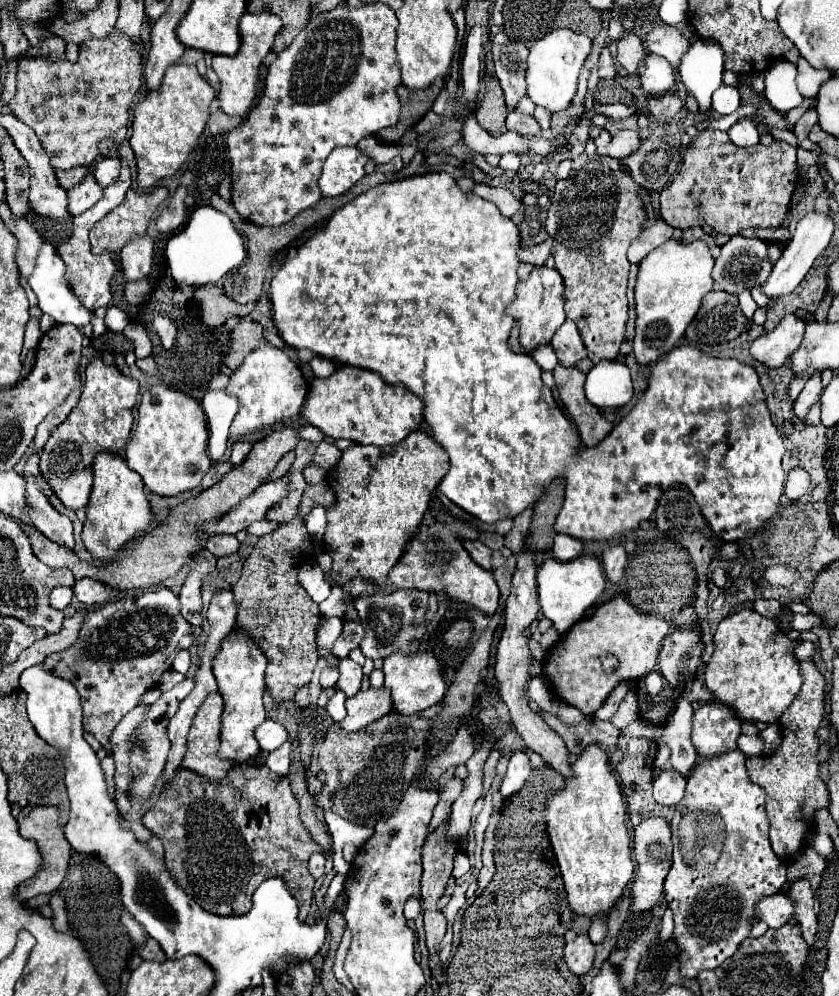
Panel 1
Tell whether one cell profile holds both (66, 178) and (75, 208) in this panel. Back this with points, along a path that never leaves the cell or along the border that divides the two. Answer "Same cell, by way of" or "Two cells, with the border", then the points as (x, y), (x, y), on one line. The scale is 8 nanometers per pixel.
Two cells, with the border (67, 191), (70, 188), (72, 188), (72, 186), (75, 186), (78, 182), (81, 182), (86, 177), (86, 174), (93, 172)

